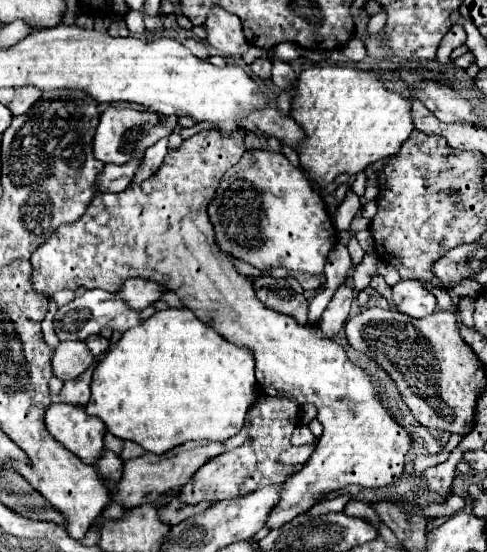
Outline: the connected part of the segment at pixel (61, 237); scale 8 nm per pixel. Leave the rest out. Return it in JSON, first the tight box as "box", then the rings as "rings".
{"box":[30,130,412,528],"rings":[[[200,130],[198,134],[184,140],[178,149],[170,149],[162,162],[162,168],[142,184],[130,184],[120,194],[100,192],[90,202],[86,214],[74,224],[58,228],[30,258],[32,262],[32,288],[42,296],[52,296],[62,288],[76,290],[78,286],[100,288],[106,292],[118,292],[122,282],[128,278],[146,278],[174,290],[182,304],[198,314],[202,320],[212,320],[214,328],[230,342],[248,346],[256,358],[256,380],[262,392],[294,400],[296,404],[314,404],[318,420],[324,426],[318,438],[316,450],[300,472],[288,476],[280,490],[280,502],[270,512],[266,522],[268,528],[278,528],[298,514],[314,506],[320,494],[344,488],[346,484],[360,484],[364,488],[378,488],[392,484],[404,466],[404,456],[412,448],[412,436],[396,422],[390,410],[384,406],[382,396],[376,388],[376,380],[370,372],[352,364],[346,350],[332,338],[322,338],[314,326],[298,326],[294,318],[278,314],[262,306],[256,298],[252,282],[238,274],[228,254],[220,252],[214,242],[214,230],[206,214],[206,206],[214,198],[220,178],[234,166],[244,154],[244,130],[230,136],[222,136],[216,130]]]}

